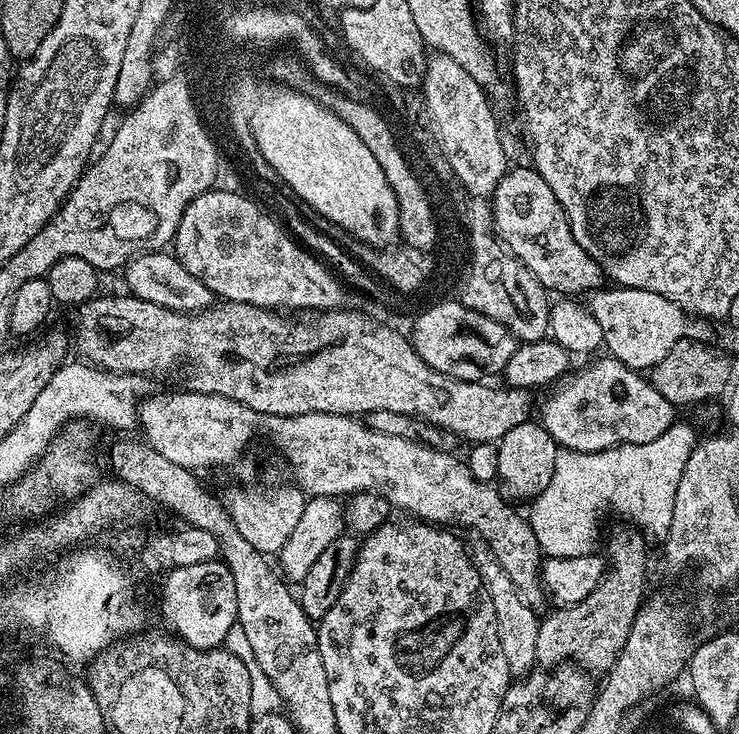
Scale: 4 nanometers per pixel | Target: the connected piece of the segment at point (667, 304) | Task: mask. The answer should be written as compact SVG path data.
M604 286L587 297L586 307L594 314L598 326L602 326L603 347L628 368L650 370L674 350L677 340L709 339L707 319L689 316L670 298L650 290Z

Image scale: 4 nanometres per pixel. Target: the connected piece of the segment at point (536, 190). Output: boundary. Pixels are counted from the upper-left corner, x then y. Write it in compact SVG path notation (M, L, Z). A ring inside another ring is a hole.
M509 167L490 201L497 237L513 256L528 267L530 274L534 274L534 278L538 278L540 285L548 289L549 293L576 298L581 295L579 292L588 294L601 287L602 273L598 262L594 262L594 258L590 258L590 254L578 246L574 230L570 230L570 222L558 198L554 198L554 190L546 186L546 178L542 178L542 174L538 174L535 168Z

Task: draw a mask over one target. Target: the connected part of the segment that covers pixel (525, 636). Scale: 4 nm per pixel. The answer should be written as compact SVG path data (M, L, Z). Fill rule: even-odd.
M476 542L476 545L471 545L470 555L476 564L476 569L480 571L480 577L484 580L484 590L492 604L492 614L496 617L498 626L498 642L502 642L502 654L506 657L509 677L523 678L537 667L538 626L541 617L537 609L522 602L518 590L514 590L514 582L510 582L510 574L502 570L498 558L494 558L487 544Z

